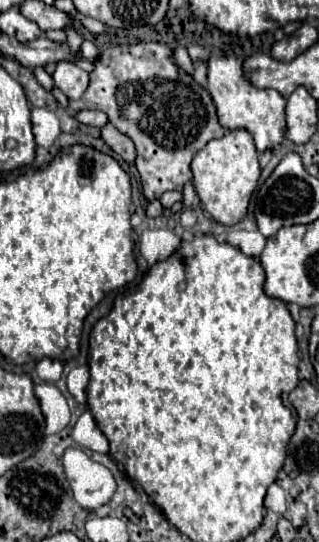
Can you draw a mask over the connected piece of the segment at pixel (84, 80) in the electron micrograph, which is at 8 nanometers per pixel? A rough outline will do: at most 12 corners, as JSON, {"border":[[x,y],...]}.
{"border":[[57,63],[55,85],[67,99],[81,99],[89,75],[73,63]]}

